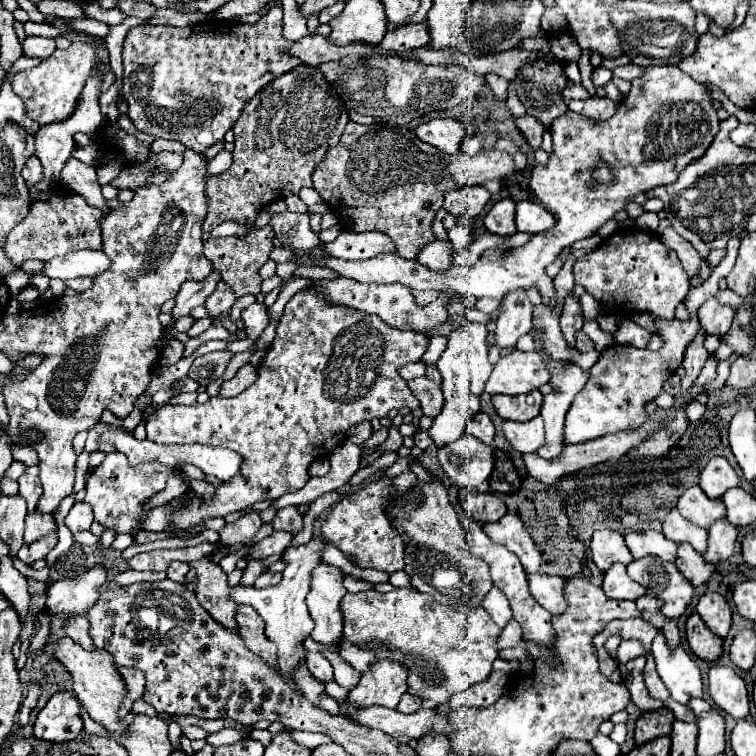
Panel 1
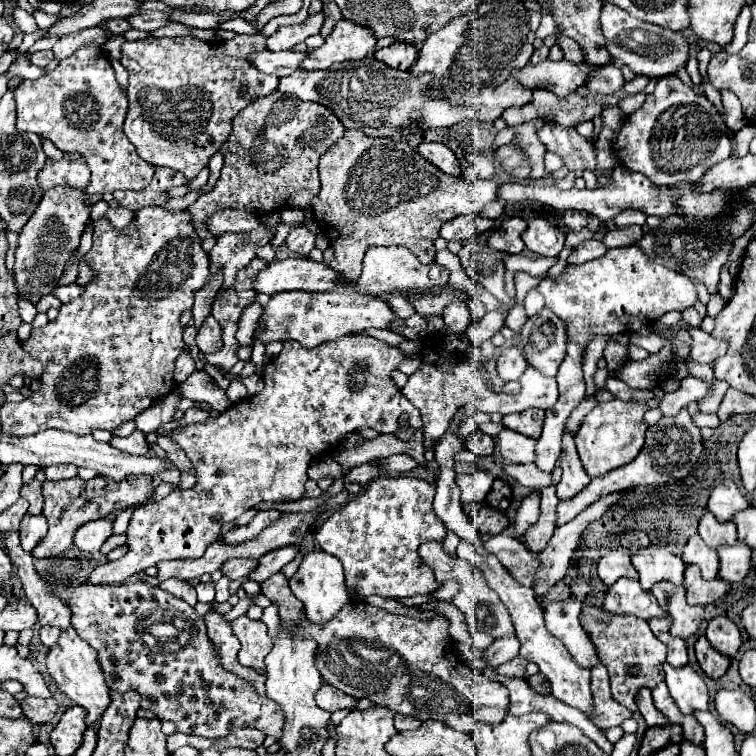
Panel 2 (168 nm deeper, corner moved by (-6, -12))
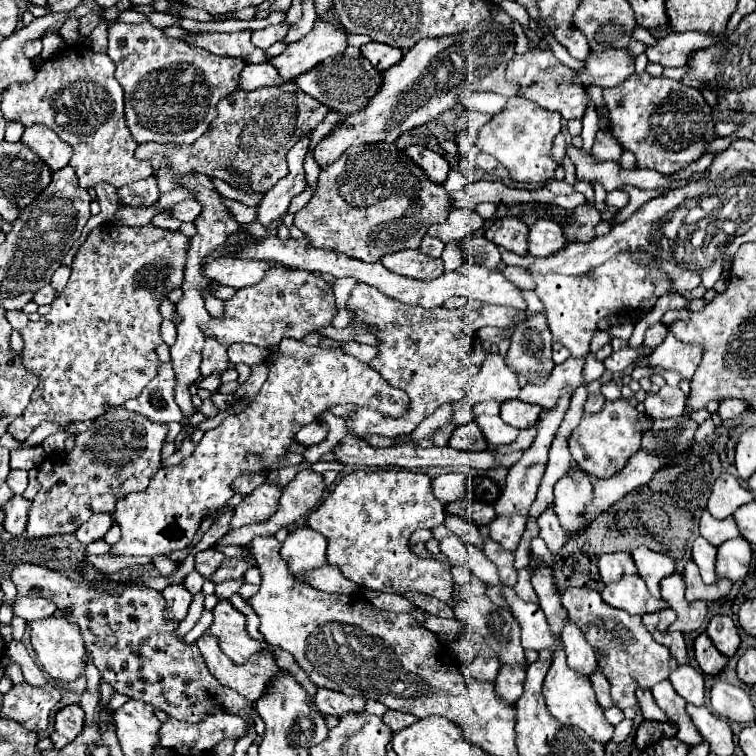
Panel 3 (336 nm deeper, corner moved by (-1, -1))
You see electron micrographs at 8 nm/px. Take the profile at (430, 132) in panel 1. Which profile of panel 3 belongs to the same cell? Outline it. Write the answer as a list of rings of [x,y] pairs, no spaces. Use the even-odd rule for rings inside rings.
[[[409,145],[405,149],[405,153],[407,153],[407,157],[411,157],[411,161],[415,161],[415,165],[419,165],[427,173],[427,179],[431,183],[437,183],[437,185],[445,183],[447,173],[449,173],[451,167],[441,155],[429,151],[423,145]]]

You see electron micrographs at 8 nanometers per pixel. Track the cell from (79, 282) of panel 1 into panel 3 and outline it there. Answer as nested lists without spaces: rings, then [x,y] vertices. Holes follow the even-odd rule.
[[[51,285],[41,287],[41,289],[35,293],[35,297],[33,297],[33,301],[35,301],[37,305],[49,305],[53,299],[55,299],[55,291],[53,291]]]

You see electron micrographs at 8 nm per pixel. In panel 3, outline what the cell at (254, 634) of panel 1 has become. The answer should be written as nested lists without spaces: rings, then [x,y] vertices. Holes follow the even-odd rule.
[[[219,601],[213,607],[213,623],[205,633],[217,637],[223,653],[237,665],[261,651],[261,643],[247,635],[245,615],[239,613],[229,601]]]

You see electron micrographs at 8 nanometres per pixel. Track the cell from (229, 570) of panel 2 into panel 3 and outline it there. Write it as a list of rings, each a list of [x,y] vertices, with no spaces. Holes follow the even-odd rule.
[[[217,549],[199,551],[199,553],[195,555],[195,569],[197,569],[205,579],[209,579],[209,577],[215,573],[215,569],[219,569],[219,565],[221,565],[223,559],[225,559],[223,553],[219,553]]]

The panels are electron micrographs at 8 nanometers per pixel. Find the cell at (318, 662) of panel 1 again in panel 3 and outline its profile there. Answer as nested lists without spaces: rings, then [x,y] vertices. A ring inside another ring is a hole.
[[[319,689],[315,695],[315,703],[323,715],[343,717],[343,713],[361,713],[365,709],[367,699],[357,697],[357,701],[353,701],[343,693],[337,693],[331,689]]]

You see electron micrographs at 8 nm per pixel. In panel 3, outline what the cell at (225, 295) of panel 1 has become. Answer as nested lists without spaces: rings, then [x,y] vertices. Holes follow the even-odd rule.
[[[207,339],[203,345],[203,361],[201,361],[201,379],[217,373],[225,373],[229,369],[229,359],[227,359],[227,347],[217,343],[215,339]]]

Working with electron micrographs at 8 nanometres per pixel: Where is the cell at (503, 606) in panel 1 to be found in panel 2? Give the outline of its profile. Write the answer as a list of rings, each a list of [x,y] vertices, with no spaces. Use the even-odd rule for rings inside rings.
[[[516,634],[502,636],[502,638],[496,638],[492,642],[492,646],[484,652],[484,658],[496,668],[498,664],[512,660],[518,654],[518,650],[520,650],[520,642],[516,640]]]

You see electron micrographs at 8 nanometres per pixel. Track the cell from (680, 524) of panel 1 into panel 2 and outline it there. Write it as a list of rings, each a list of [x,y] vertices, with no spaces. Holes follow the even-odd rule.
[[[698,534],[688,538],[684,552],[682,552],[682,560],[686,564],[698,564],[700,570],[702,570],[702,576],[706,580],[712,580],[718,574],[718,554],[716,554],[714,548],[706,546],[704,540],[700,540]]]

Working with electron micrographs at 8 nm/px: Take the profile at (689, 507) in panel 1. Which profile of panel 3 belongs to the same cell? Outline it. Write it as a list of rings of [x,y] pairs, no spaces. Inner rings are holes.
[[[707,509],[703,511],[701,523],[699,523],[699,531],[715,547],[719,547],[723,541],[729,541],[729,539],[739,537],[739,529],[737,529],[737,523],[735,523],[733,517],[715,519]]]

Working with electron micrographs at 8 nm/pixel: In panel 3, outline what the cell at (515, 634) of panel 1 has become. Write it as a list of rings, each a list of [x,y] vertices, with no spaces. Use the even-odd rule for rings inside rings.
[[[505,665],[499,669],[497,681],[495,681],[495,691],[499,693],[499,697],[507,699],[509,705],[513,705],[523,693],[523,681],[525,681],[525,669],[523,667]]]

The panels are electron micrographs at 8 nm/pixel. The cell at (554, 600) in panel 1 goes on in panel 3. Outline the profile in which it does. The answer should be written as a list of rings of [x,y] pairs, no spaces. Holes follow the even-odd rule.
[[[567,621],[563,629],[563,649],[567,655],[567,665],[585,677],[591,677],[591,673],[597,669],[597,657],[573,621]]]

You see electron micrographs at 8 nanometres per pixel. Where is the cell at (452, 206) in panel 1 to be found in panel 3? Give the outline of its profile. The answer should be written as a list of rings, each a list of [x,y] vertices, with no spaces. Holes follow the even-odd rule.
[[[453,209],[447,217],[445,223],[441,225],[431,225],[431,229],[427,231],[431,237],[441,239],[443,243],[451,243],[451,241],[463,241],[469,233],[477,231],[483,227],[483,217],[477,211],[469,211],[469,209]]]

